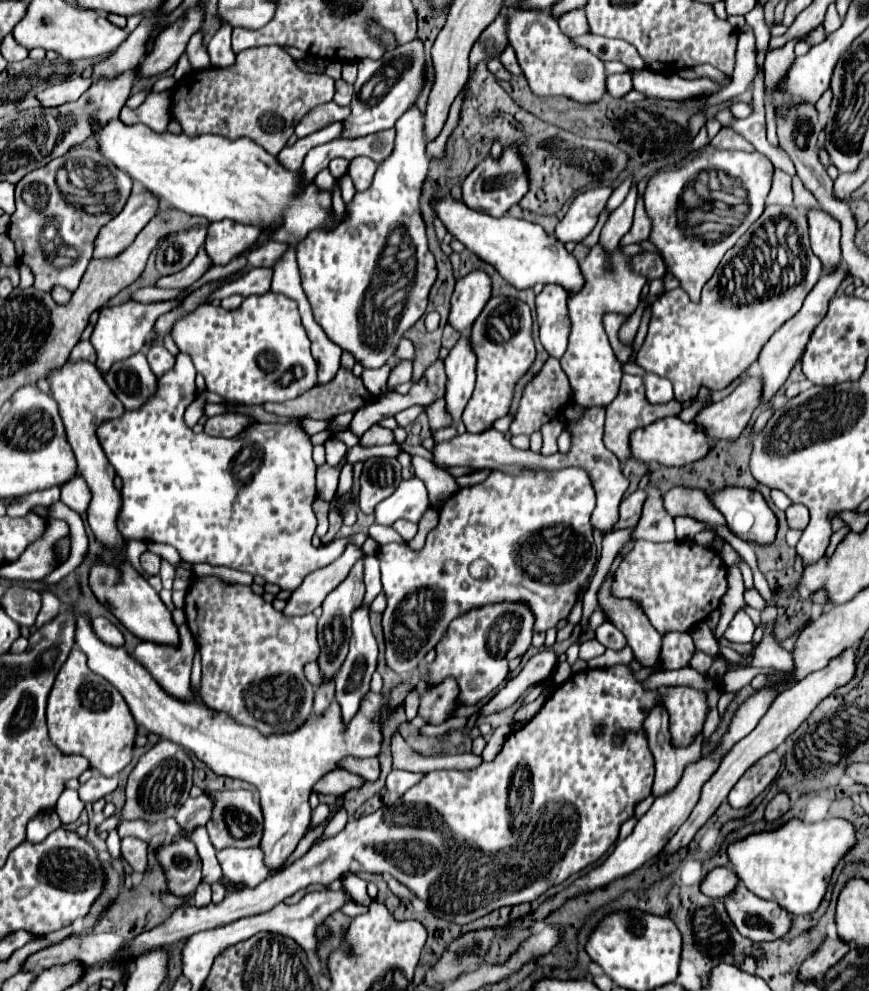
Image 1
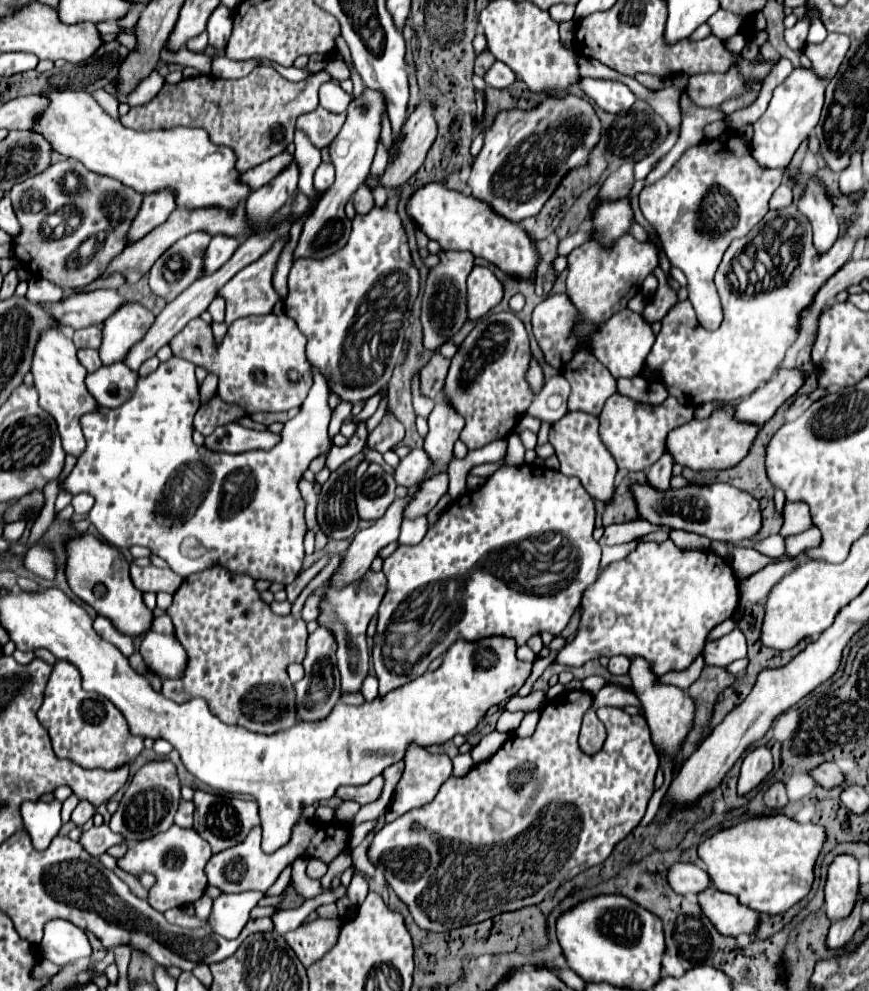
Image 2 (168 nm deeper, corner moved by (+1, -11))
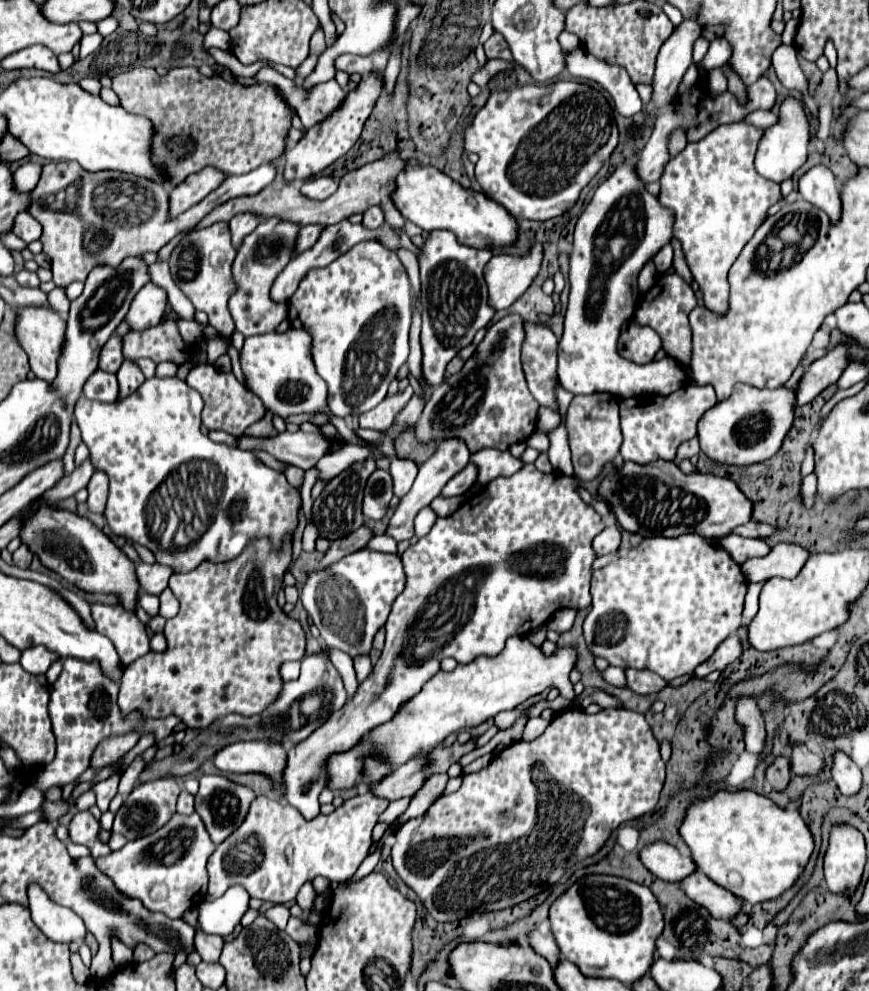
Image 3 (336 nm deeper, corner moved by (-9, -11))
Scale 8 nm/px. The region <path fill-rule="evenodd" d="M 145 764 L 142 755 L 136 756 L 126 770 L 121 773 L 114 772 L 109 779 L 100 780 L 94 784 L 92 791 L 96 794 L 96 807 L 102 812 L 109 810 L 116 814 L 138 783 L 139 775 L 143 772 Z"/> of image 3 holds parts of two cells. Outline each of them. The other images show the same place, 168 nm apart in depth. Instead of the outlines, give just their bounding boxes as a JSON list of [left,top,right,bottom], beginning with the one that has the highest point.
[[108,755,146,814],[92,772,120,811]]

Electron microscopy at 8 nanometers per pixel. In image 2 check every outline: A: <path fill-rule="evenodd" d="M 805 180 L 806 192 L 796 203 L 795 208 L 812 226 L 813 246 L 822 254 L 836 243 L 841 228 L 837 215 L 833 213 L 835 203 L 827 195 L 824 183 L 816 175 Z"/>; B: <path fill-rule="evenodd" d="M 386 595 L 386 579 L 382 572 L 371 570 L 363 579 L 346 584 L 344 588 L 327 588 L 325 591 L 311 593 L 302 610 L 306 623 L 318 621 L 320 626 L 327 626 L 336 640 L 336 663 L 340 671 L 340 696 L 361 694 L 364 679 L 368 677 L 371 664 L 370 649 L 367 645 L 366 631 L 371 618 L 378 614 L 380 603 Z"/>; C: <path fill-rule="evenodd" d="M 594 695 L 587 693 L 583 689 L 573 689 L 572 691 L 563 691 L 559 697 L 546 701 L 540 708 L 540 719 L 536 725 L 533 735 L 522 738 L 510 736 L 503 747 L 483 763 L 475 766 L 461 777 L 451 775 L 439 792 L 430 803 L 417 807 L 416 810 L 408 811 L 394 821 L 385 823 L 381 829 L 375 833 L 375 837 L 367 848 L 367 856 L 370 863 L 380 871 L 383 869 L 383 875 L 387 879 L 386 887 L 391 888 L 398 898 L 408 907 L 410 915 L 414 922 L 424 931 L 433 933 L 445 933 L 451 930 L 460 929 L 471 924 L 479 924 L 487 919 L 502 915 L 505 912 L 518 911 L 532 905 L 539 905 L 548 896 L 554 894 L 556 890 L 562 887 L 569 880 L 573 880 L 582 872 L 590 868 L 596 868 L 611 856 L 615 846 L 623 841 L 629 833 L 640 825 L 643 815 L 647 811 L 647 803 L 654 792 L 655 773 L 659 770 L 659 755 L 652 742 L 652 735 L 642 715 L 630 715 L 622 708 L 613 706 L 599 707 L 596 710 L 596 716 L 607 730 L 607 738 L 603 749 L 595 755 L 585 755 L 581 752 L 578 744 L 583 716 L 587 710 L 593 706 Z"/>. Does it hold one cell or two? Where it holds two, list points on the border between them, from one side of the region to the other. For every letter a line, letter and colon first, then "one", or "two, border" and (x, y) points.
A: one
B: two, border (324, 591), (319, 606), (316, 620)
C: one

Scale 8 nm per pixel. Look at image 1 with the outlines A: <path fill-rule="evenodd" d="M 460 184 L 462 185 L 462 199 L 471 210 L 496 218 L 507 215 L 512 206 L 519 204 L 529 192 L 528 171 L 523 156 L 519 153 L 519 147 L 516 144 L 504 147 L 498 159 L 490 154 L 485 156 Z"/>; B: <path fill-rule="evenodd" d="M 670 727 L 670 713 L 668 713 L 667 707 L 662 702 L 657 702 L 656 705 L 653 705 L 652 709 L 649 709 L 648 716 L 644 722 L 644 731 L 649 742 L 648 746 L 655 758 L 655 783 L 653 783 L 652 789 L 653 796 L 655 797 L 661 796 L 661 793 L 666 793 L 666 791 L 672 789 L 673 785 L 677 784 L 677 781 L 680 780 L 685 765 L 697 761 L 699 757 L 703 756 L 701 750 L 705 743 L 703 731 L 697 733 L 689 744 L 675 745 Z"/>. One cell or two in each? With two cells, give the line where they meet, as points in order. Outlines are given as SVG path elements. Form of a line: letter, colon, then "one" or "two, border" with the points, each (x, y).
A: one
B: one

